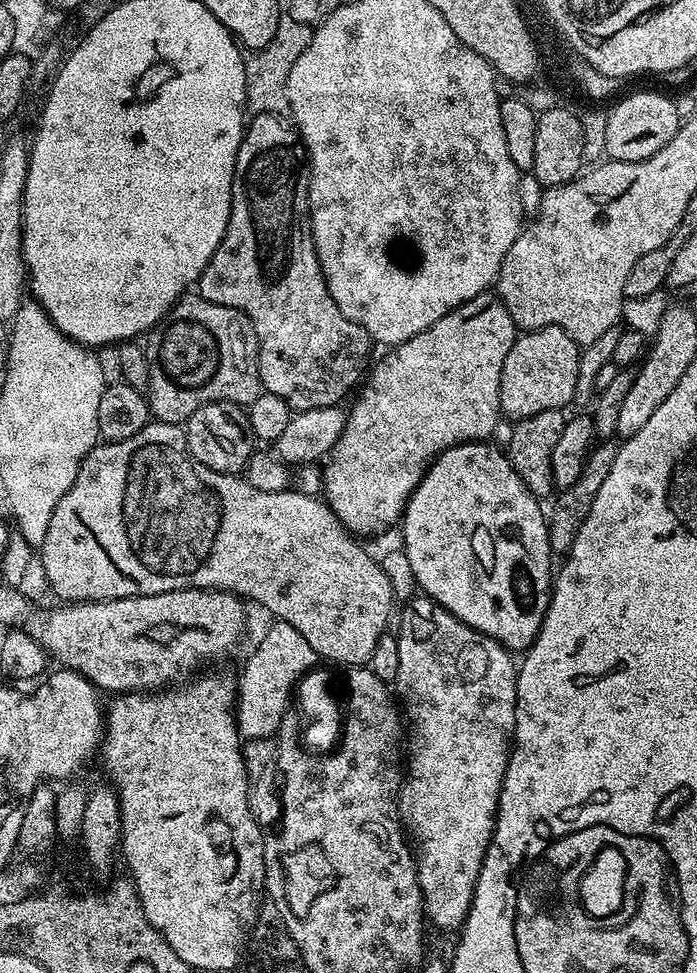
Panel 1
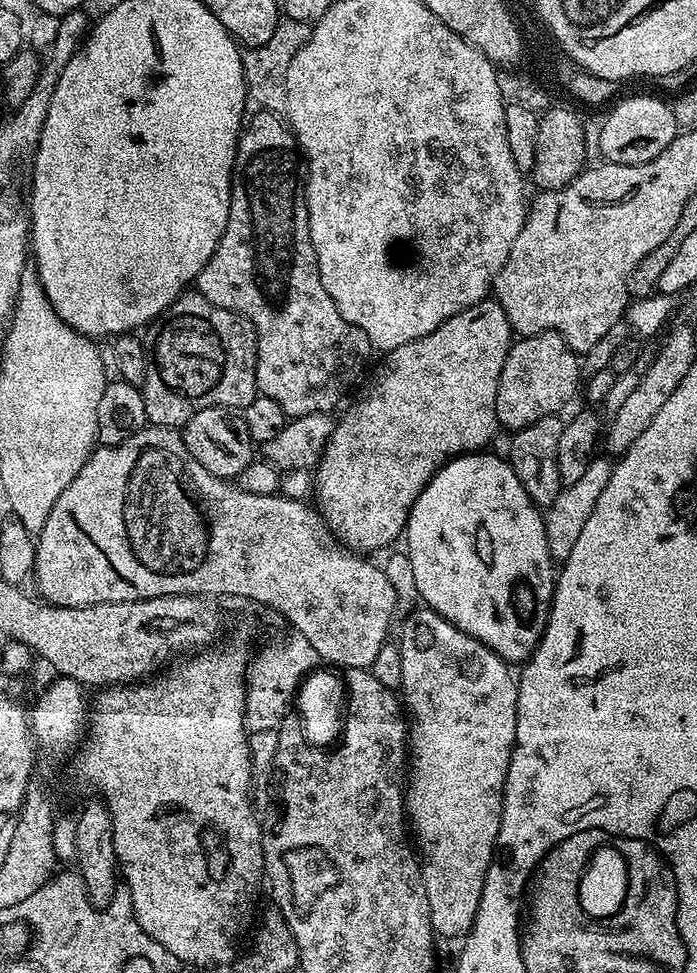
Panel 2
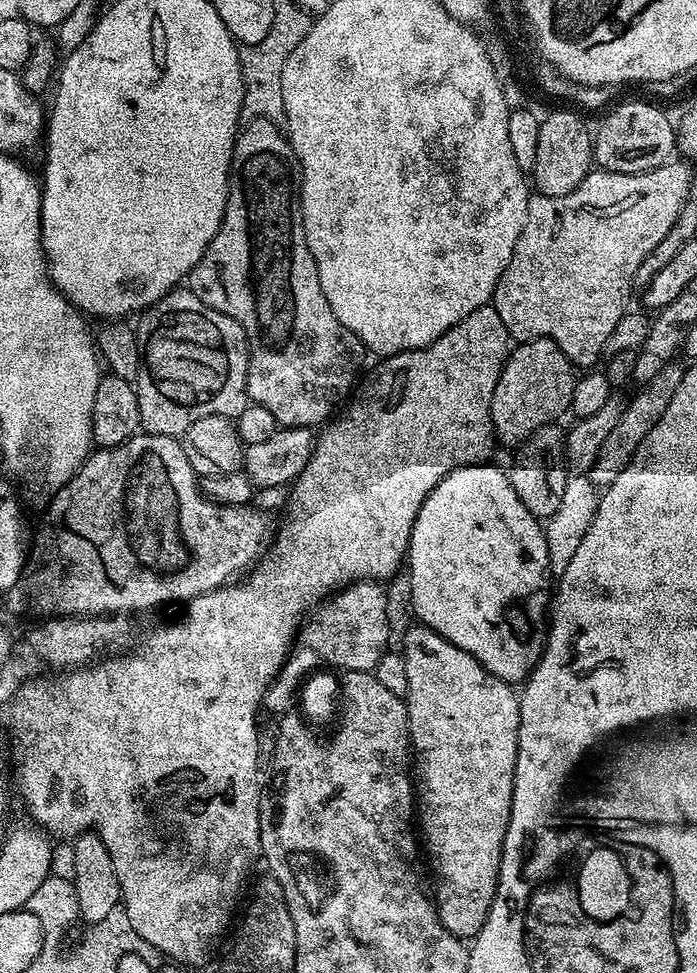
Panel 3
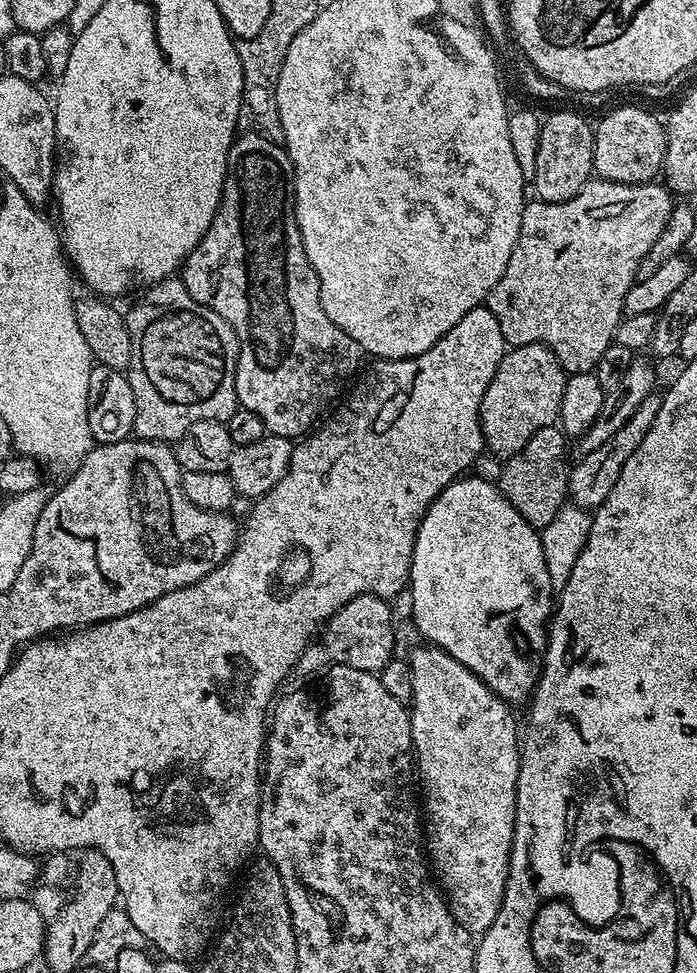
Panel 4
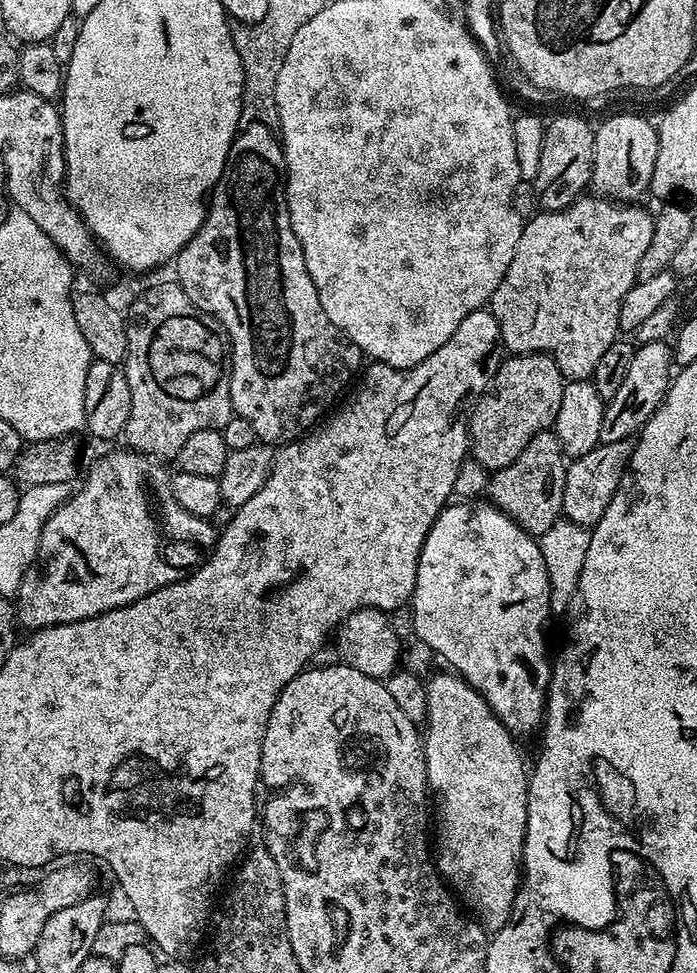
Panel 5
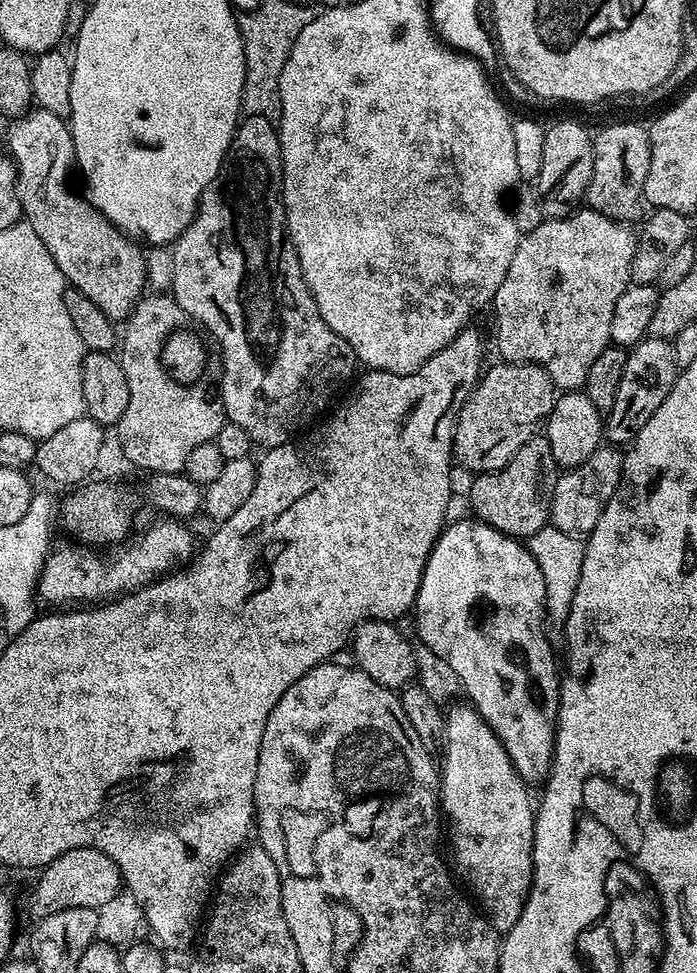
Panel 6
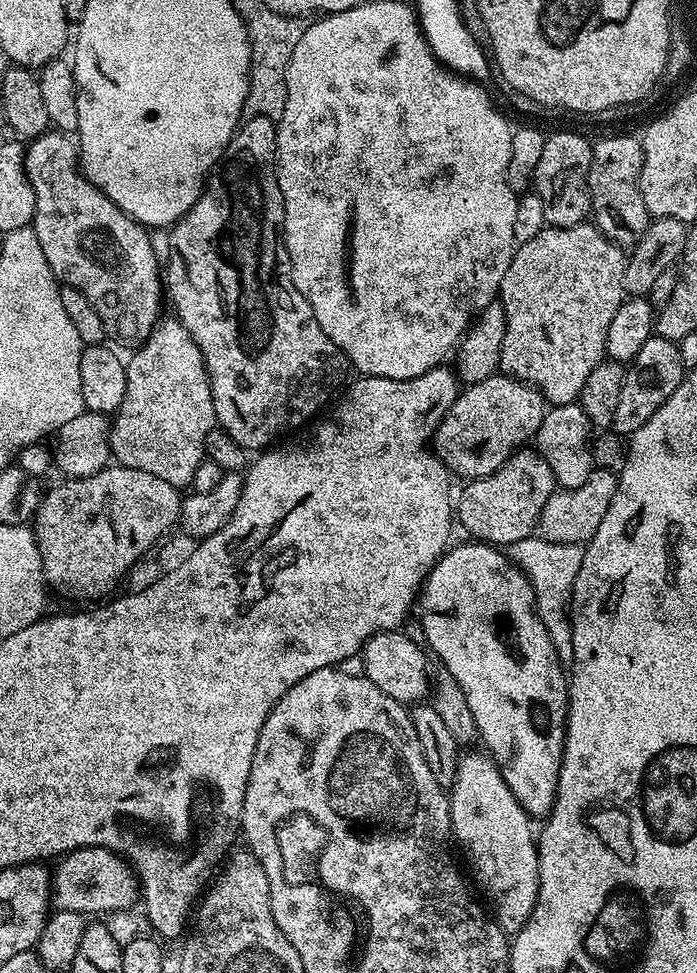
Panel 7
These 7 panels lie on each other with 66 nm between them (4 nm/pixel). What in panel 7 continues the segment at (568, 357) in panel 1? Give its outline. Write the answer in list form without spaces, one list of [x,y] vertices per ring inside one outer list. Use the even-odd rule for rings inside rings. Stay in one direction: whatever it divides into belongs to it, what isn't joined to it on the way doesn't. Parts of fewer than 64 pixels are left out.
[[[497,374],[477,384],[467,385],[457,395],[446,415],[440,419],[440,425],[434,429],[435,459],[439,460],[453,477],[464,476],[465,481],[494,474],[494,470],[502,467],[516,449],[525,447],[535,437],[536,431],[542,426],[545,411],[546,401],[540,389],[512,376]]]

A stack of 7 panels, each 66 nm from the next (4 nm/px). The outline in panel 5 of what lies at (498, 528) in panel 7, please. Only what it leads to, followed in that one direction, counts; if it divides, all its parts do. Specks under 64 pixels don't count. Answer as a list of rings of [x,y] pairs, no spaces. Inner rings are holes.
[[[555,431],[534,434],[534,438],[526,442],[526,450],[522,450],[522,454],[518,454],[510,466],[497,468],[489,475],[487,499],[495,504],[499,512],[505,512],[518,526],[522,526],[522,530],[538,538],[561,519],[564,481],[561,469],[556,469],[556,464],[563,465],[565,460],[564,447],[558,442]]]

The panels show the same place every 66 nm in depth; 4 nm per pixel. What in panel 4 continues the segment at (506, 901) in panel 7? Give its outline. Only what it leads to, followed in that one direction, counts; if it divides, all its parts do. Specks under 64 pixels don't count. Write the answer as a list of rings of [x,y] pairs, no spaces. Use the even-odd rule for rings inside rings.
[[[423,646],[424,648],[416,648],[410,655],[410,663],[412,666],[412,677],[414,678],[414,690],[412,691],[412,699],[410,701],[410,715],[412,717],[412,746],[414,749],[414,760],[418,765],[418,776],[424,779],[424,796],[422,792],[422,832],[426,837],[426,856],[430,861],[431,871],[434,873],[435,879],[438,881],[439,887],[442,889],[442,895],[448,901],[448,909],[452,912],[452,917],[462,925],[462,927],[473,934],[482,934],[486,930],[490,930],[490,926],[494,926],[494,918],[498,918],[498,910],[502,906],[502,898],[506,894],[506,882],[508,881],[508,867],[510,866],[510,854],[512,853],[512,843],[514,842],[514,830],[516,829],[516,791],[518,790],[518,770],[520,769],[520,750],[522,747],[521,737],[516,736],[516,720],[512,717],[513,709],[507,700],[502,699],[498,694],[494,694],[490,690],[490,686],[486,686],[486,682],[482,682],[482,678],[478,678],[470,669],[462,662],[458,662],[458,658],[450,658],[450,654],[446,654],[440,648],[435,646]]]

